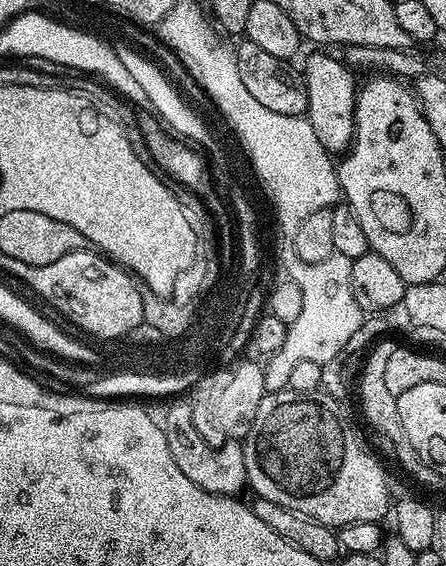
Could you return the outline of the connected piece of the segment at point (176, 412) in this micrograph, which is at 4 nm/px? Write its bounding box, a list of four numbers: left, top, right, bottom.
[161,403,248,497]

